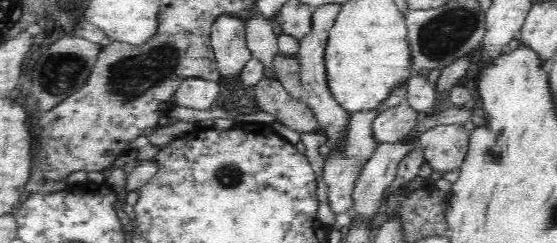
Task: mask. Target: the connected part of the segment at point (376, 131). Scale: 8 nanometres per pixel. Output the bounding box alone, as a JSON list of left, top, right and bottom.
[372,102,419,144]

